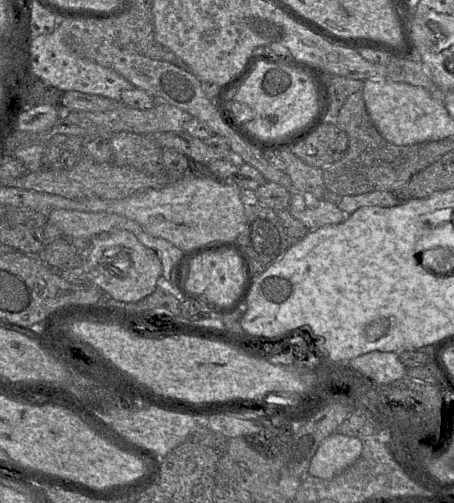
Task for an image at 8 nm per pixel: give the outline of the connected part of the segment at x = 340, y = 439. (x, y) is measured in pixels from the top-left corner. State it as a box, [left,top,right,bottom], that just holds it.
[308,432,362,480]

